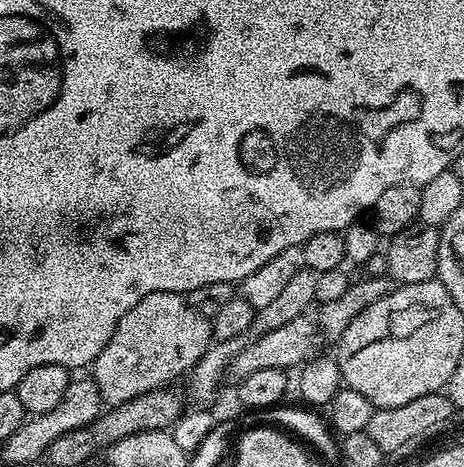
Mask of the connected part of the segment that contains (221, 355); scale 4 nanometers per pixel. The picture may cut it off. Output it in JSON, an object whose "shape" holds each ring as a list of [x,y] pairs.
{"shape":[[[300,268],[293,276],[293,280],[289,280],[281,292],[281,296],[277,296],[277,300],[271,301],[266,308],[256,310],[255,319],[251,325],[251,330],[245,332],[241,336],[233,336],[233,340],[225,340],[224,342],[215,342],[205,352],[205,356],[201,356],[201,360],[191,371],[189,371],[189,379],[191,378],[191,394],[196,398],[196,403],[207,404],[207,401],[214,396],[219,390],[219,385],[223,382],[223,373],[226,375],[231,369],[231,364],[236,356],[242,352],[246,346],[253,340],[257,340],[261,336],[265,336],[267,332],[273,332],[273,328],[281,328],[281,324],[289,324],[289,320],[297,320],[304,317],[308,313],[310,306],[316,305],[315,293],[317,292],[317,280],[315,274],[306,268]]]}

